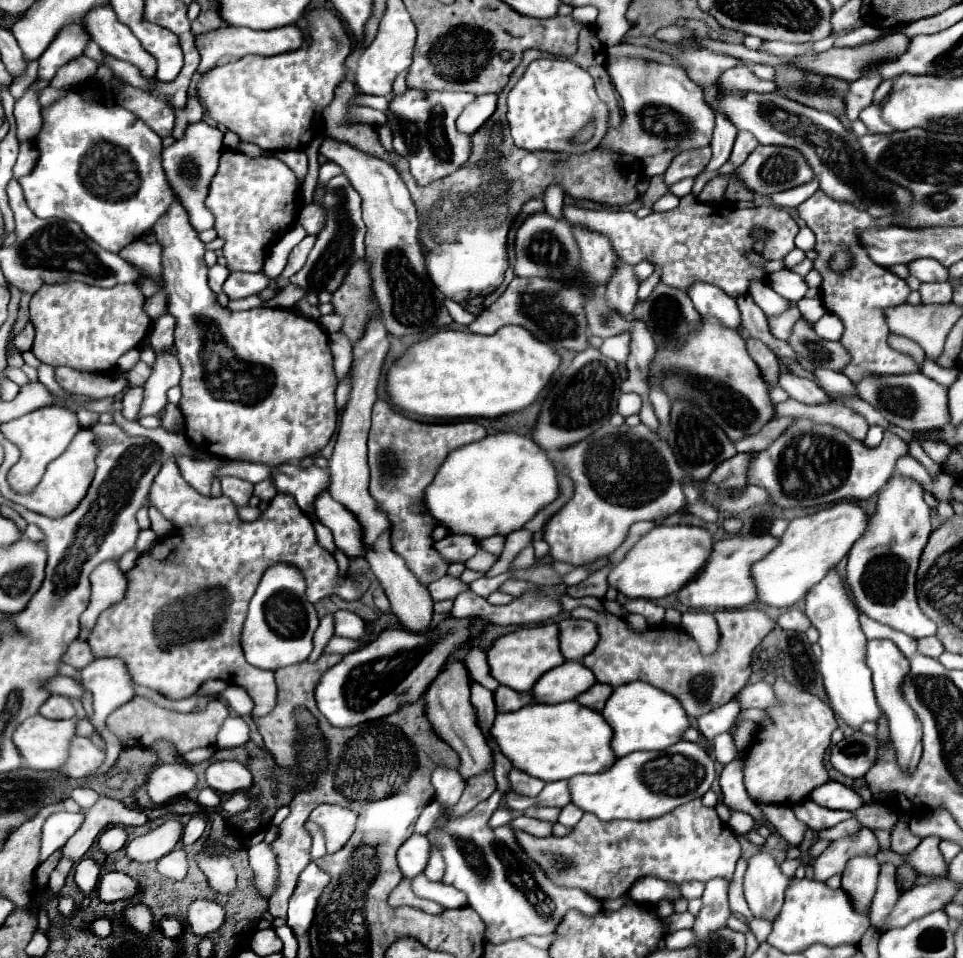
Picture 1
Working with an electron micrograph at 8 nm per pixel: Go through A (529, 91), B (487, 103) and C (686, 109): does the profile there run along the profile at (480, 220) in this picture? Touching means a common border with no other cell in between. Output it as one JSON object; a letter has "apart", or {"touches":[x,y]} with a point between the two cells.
{"A":{"touches":[545,150]},"B":{"touches":[491,115]},"C":{"touches":[608,151]}}

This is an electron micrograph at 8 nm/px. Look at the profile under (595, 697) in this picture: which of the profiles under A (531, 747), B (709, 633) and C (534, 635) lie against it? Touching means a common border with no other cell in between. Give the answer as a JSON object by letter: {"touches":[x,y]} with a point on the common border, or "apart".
{"A":{"touches":[587,707]},"B":"apart","C":"apart"}

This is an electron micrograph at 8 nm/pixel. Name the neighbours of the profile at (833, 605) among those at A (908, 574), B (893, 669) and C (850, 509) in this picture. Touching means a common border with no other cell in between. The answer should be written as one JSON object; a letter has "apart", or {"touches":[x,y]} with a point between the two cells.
{"A":{"touches":[850,593]},"B":{"touches":[871,678]},"C":{"touches":[817,583]}}

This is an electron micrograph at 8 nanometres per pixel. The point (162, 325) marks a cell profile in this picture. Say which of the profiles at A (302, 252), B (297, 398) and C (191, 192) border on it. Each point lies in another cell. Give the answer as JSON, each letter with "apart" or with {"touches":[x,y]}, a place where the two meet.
{"A":"apart","B":{"touches":[173,329]},"C":"apart"}

